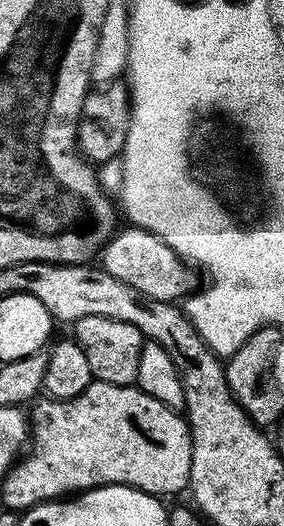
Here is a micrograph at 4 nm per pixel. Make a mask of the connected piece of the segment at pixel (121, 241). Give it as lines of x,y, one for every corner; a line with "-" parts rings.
125,226
114,232
104,248
100,249
99,264
107,274
111,274
111,278
127,282
127,286
152,300
177,302
188,297
198,287
198,273
177,256
175,250
167,246
167,242
163,242
146,228

